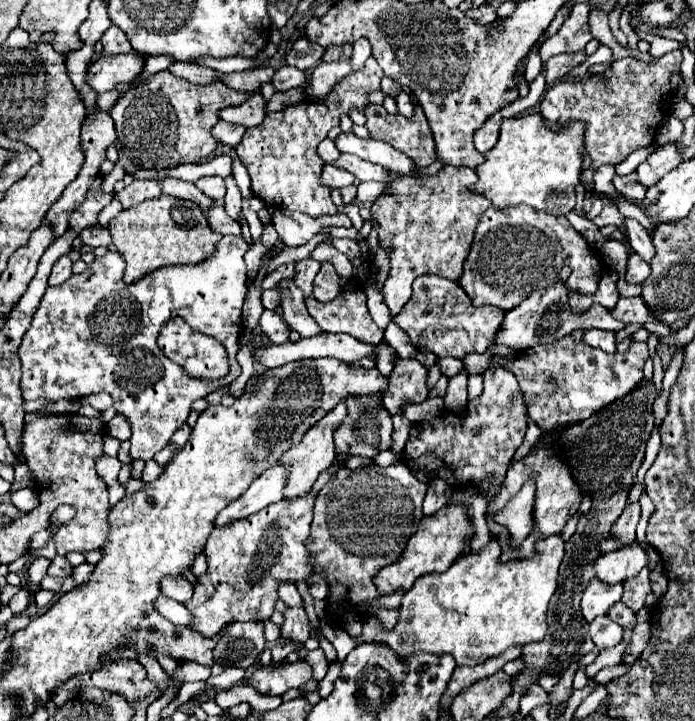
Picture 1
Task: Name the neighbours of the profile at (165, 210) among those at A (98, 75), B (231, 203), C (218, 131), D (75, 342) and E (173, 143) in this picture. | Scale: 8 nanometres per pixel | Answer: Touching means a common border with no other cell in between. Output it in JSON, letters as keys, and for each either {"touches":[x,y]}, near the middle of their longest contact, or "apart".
{"A":"apart","B":"apart","C":"apart","D":{"touches":[163,266]},"E":"apart"}

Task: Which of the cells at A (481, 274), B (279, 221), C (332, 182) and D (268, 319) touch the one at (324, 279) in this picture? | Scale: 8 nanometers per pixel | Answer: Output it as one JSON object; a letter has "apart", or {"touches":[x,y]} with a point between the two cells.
{"A":"apart","B":"apart","C":"apart","D":"apart"}

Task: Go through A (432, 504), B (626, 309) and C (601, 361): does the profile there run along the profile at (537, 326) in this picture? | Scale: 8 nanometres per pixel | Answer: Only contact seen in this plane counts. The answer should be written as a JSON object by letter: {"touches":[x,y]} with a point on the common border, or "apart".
{"A":"apart","B":{"touches":[615,318]},"C":{"touches":[526,350]}}

